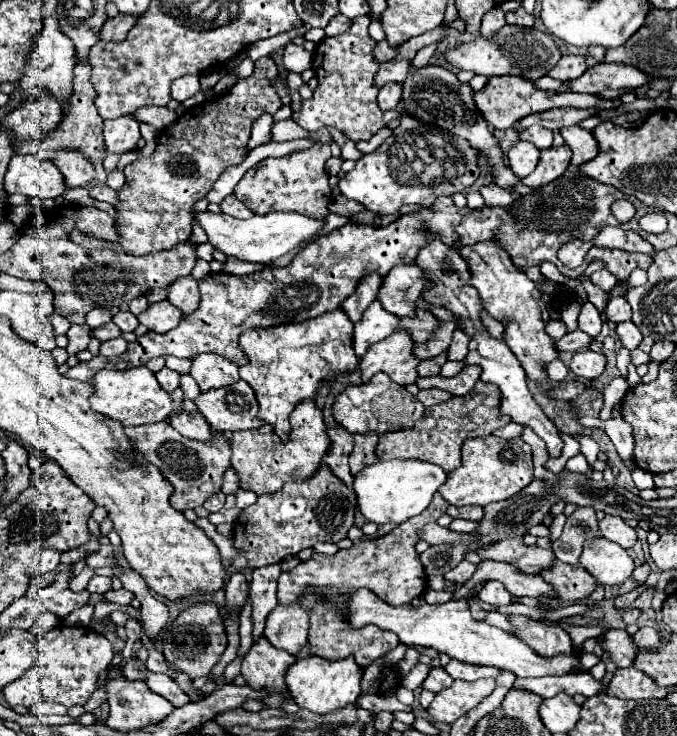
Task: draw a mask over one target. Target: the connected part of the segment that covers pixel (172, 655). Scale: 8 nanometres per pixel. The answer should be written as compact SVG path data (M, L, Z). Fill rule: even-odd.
M199 602L191 608L185 608L169 628L163 630L163 654L165 658L181 672L191 678L209 676L213 666L219 662L221 654L227 648L225 624L219 608L213 602Z

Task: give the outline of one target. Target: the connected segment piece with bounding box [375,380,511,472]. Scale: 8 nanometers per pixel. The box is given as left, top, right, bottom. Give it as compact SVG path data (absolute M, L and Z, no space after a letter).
M477 382L471 392L465 396L455 396L443 404L431 406L425 410L423 418L415 422L411 430L387 432L379 436L377 444L377 458L379 460L393 460L393 458L415 458L423 462L431 462L441 466L445 472L459 468L461 464L461 444L467 438L489 436L493 430L509 424L511 418L501 414L499 410L499 390L493 384Z

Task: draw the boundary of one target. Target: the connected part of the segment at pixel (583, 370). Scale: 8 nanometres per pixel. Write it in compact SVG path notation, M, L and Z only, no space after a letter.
M583 350L583 352L577 352L569 364L569 368L579 376L579 378L585 378L585 380L593 380L597 376L601 376L605 372L605 364L607 364L607 358L601 354L601 352L593 352L593 350Z

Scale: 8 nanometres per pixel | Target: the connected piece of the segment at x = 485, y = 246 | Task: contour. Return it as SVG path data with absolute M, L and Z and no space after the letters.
M497 240L477 242L473 246L459 244L457 250L471 268L471 284L477 288L483 308L489 312L489 316L503 324L505 342L525 368L527 378L537 384L545 384L549 380L545 366L553 360L559 360L559 350L555 348L555 340L545 332L547 316L543 320L537 286L511 262L509 254L497 244Z

